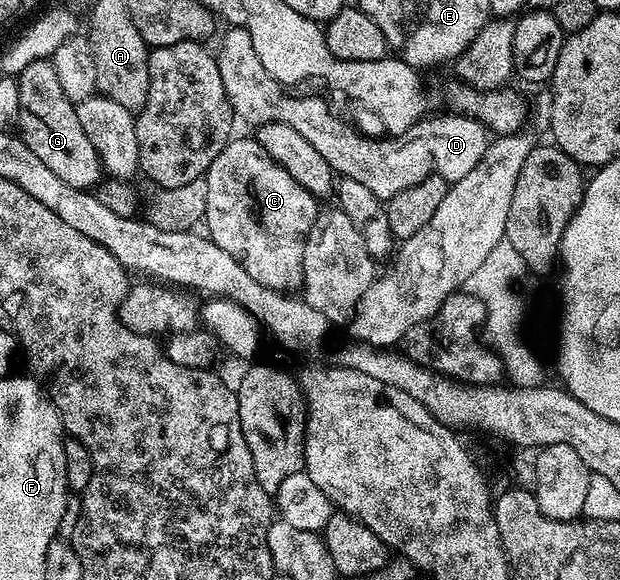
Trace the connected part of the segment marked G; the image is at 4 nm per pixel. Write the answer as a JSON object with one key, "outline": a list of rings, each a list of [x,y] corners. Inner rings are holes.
{"outline":[[[46,58],[33,60],[33,64],[17,75],[17,81],[20,96],[19,137],[56,176],[65,180],[65,184],[73,184],[73,188],[78,190],[88,189],[96,181],[95,149],[93,144],[89,144],[89,136],[85,136],[85,128],[81,128],[81,120],[77,120],[75,103],[65,96],[57,81],[57,68],[53,68]]]}

